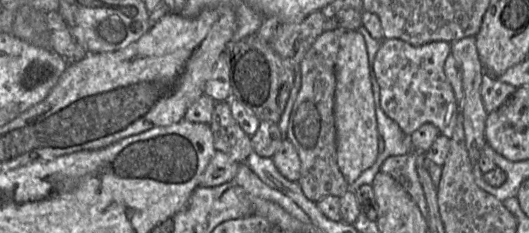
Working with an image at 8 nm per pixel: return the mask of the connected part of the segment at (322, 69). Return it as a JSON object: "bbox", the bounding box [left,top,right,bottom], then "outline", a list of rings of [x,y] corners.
{"bbox":[285,27,350,202],"outline":[[[339,27],[334,30],[324,30],[298,65],[301,86],[285,128],[285,138],[292,142],[301,161],[301,175],[297,182],[305,196],[314,202],[326,196],[342,197],[350,190],[350,185],[337,163],[333,111],[336,88],[335,64],[340,48],[340,38],[345,31]]]}

